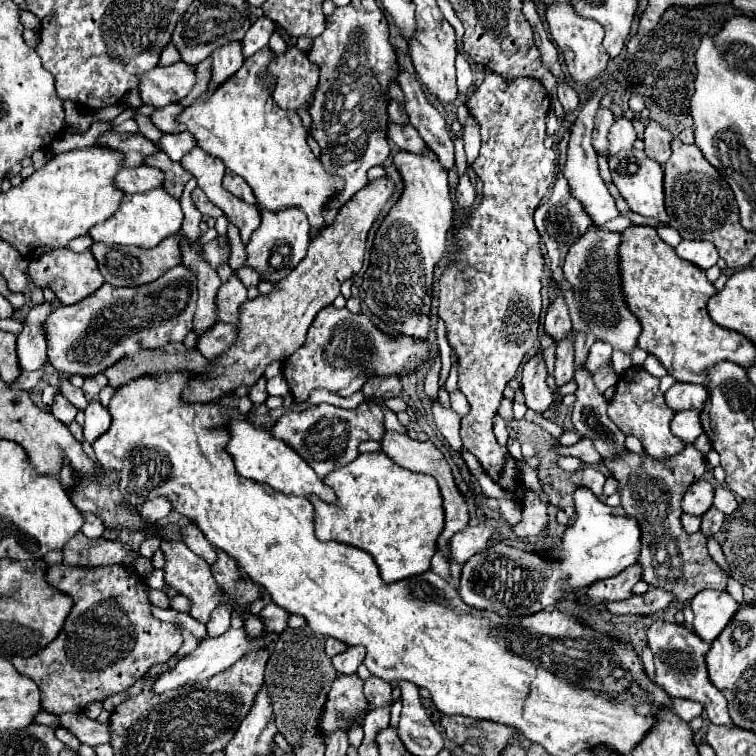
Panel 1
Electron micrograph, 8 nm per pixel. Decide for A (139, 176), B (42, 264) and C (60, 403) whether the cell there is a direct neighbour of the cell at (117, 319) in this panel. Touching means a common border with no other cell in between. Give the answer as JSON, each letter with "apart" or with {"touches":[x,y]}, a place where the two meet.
{"A":"apart","B":{"touches":[84,297]},"C":"apart"}

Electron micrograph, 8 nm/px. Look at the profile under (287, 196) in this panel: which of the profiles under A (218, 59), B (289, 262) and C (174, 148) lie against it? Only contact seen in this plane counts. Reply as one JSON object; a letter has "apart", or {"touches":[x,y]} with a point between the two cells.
{"A":{"touches":[231,76]},"B":{"touches":[289,208]},"C":{"touches":[192,136]}}

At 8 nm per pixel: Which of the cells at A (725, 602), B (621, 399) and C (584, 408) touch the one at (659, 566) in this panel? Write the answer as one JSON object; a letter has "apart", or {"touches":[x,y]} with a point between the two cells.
{"A":{"touches":[708,588]},"B":{"touches":[664,457]},"C":{"touches":[616,456]}}

